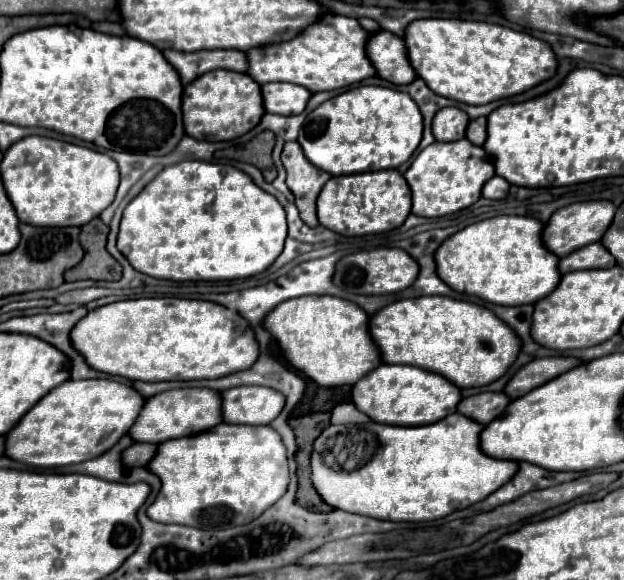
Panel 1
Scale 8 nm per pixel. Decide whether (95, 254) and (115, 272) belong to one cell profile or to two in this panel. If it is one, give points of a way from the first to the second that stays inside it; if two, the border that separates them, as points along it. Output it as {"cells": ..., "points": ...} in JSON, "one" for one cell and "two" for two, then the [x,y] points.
{"cells":"one","points":[[107,261]]}

